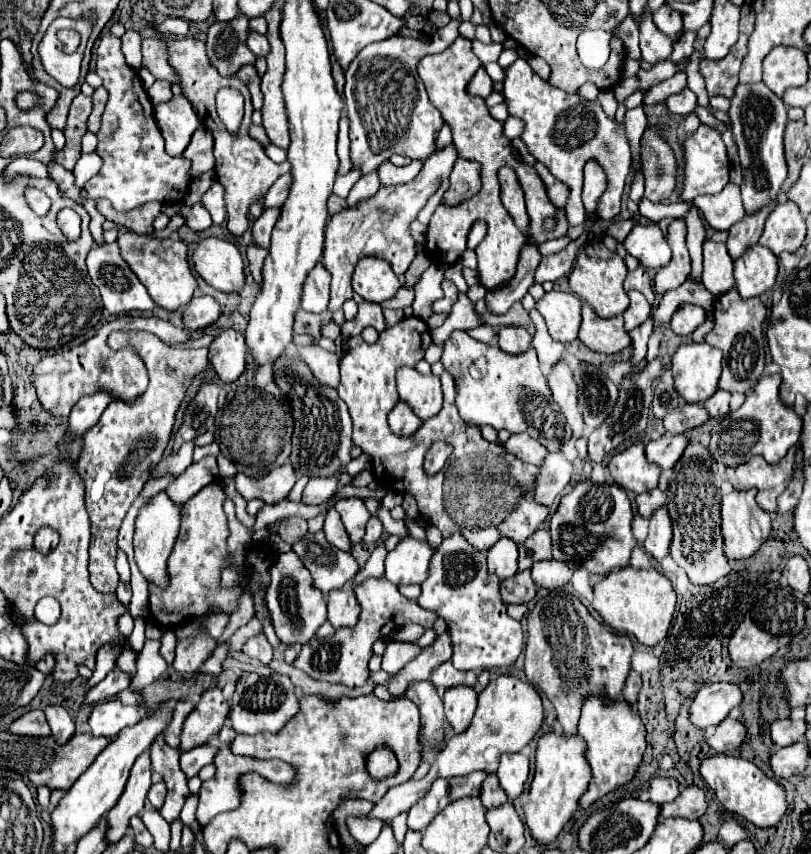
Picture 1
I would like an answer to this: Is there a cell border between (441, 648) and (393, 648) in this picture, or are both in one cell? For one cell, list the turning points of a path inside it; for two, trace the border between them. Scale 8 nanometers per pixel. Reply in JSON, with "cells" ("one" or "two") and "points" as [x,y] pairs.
{"cells":"two","points":[[393,676],[396,673],[399,673],[408,663],[410,663],[411,658],[414,658],[415,654],[418,654],[421,651],[421,648]]}

